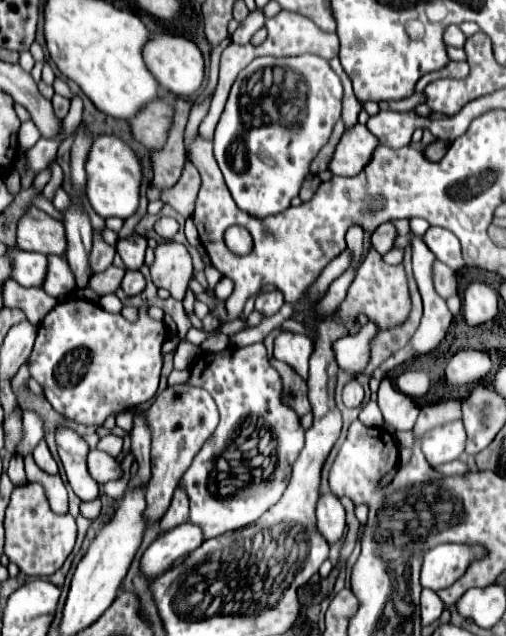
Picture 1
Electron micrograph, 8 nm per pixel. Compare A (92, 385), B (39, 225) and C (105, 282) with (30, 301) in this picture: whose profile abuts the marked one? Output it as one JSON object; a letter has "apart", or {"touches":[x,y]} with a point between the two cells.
{"A":{"touches":[48,313]},"B":"apart","C":"apart"}

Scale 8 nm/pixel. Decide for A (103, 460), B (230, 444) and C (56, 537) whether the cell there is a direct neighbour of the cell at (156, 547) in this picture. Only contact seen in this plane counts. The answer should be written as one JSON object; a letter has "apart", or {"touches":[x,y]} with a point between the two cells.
{"A":"apart","B":{"touches":[198,526]},"C":"apart"}

